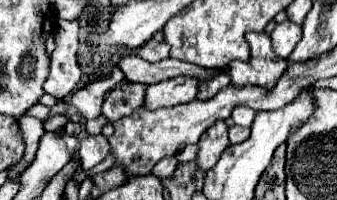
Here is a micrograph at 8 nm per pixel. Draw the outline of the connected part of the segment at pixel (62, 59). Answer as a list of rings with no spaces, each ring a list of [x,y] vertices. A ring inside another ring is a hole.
[[[58,19],[53,30],[56,48],[50,54],[50,76],[44,82],[44,92],[56,100],[64,100],[80,86],[82,72],[76,60],[78,28],[78,20]]]

